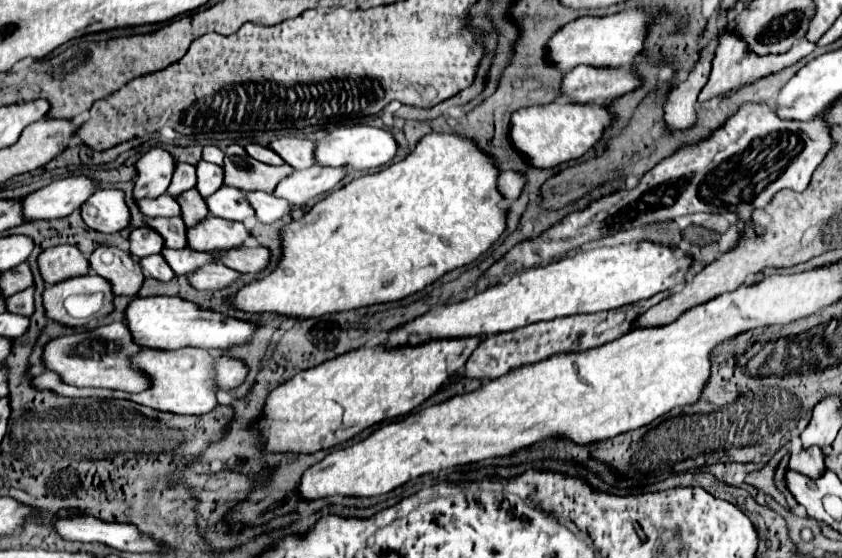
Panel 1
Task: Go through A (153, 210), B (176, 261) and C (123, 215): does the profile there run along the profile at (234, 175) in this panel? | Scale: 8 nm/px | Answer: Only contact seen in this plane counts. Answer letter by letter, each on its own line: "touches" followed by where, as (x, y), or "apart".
A: apart
B: apart
C: apart

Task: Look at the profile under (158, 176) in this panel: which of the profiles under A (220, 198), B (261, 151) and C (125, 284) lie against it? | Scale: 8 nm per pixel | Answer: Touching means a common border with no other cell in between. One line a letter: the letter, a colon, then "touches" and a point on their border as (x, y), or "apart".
A: apart
B: apart
C: apart

